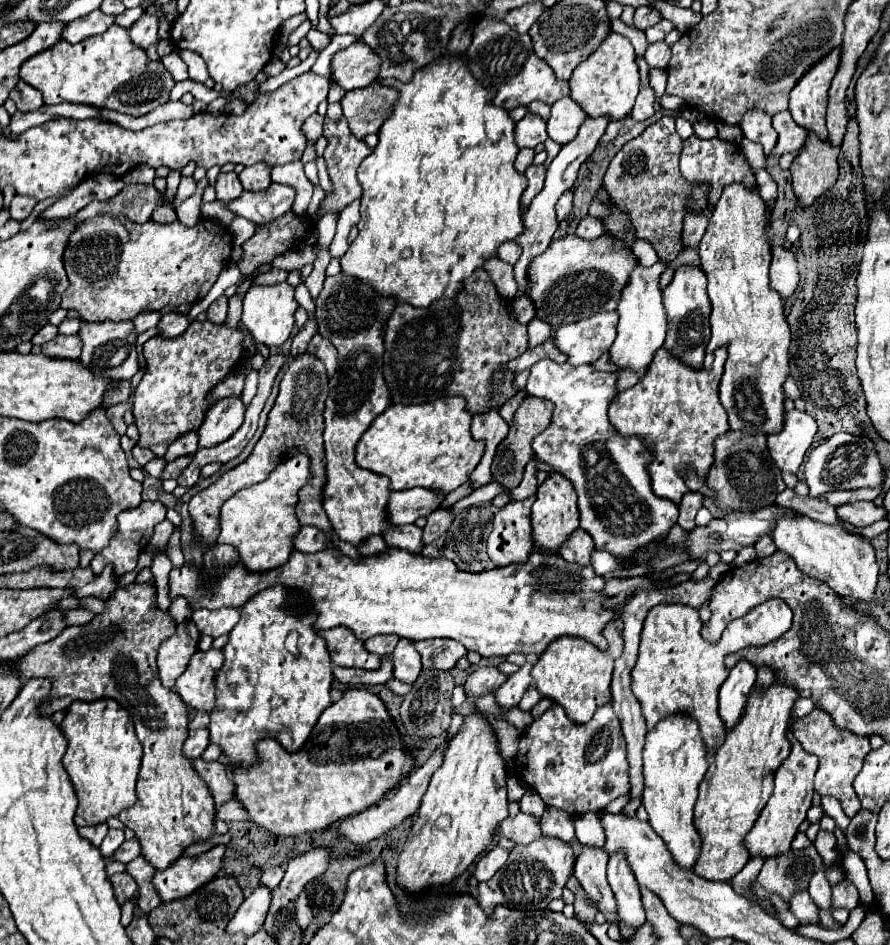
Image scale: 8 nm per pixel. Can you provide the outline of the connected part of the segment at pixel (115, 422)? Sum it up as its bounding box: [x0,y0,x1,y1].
[106,399,133,435]

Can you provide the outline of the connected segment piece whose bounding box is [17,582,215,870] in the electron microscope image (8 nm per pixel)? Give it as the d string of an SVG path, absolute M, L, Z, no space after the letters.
M155 582L145 584L129 584L117 588L109 600L105 600L105 610L97 614L91 622L83 626L67 626L57 640L49 640L49 644L39 644L37 648L23 654L17 662L17 670L23 680L33 676L47 676L53 680L53 690L49 704L43 706L43 712L49 716L57 710L67 708L75 700L99 700L113 698L117 700L131 716L137 738L143 746L143 762L137 778L137 802L119 814L119 820L135 832L135 838L141 844L141 854L149 860L149 864L157 870L167 868L175 858L183 854L189 844L195 844L201 838L209 838L213 832L215 806L209 796L207 786L193 770L193 764L183 756L181 744L187 738L187 706L175 690L169 690L161 684L157 676L157 650L161 642L165 642L177 630L175 618L157 608L157 590Z

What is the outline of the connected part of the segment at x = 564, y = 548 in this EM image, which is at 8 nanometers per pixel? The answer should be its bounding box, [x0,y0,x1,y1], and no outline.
[561,528,593,564]

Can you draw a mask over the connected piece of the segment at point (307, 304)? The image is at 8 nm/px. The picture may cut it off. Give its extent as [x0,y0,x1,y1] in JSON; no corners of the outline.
[295,282,313,316]

